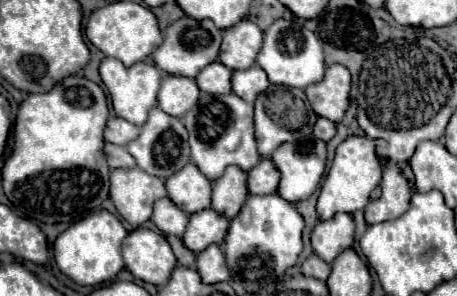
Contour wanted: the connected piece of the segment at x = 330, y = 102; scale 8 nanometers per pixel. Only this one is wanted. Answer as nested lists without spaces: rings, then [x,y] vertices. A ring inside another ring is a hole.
[[[333,64],[327,68],[323,82],[305,88],[307,100],[317,116],[339,122],[349,106],[351,74],[345,66]]]

